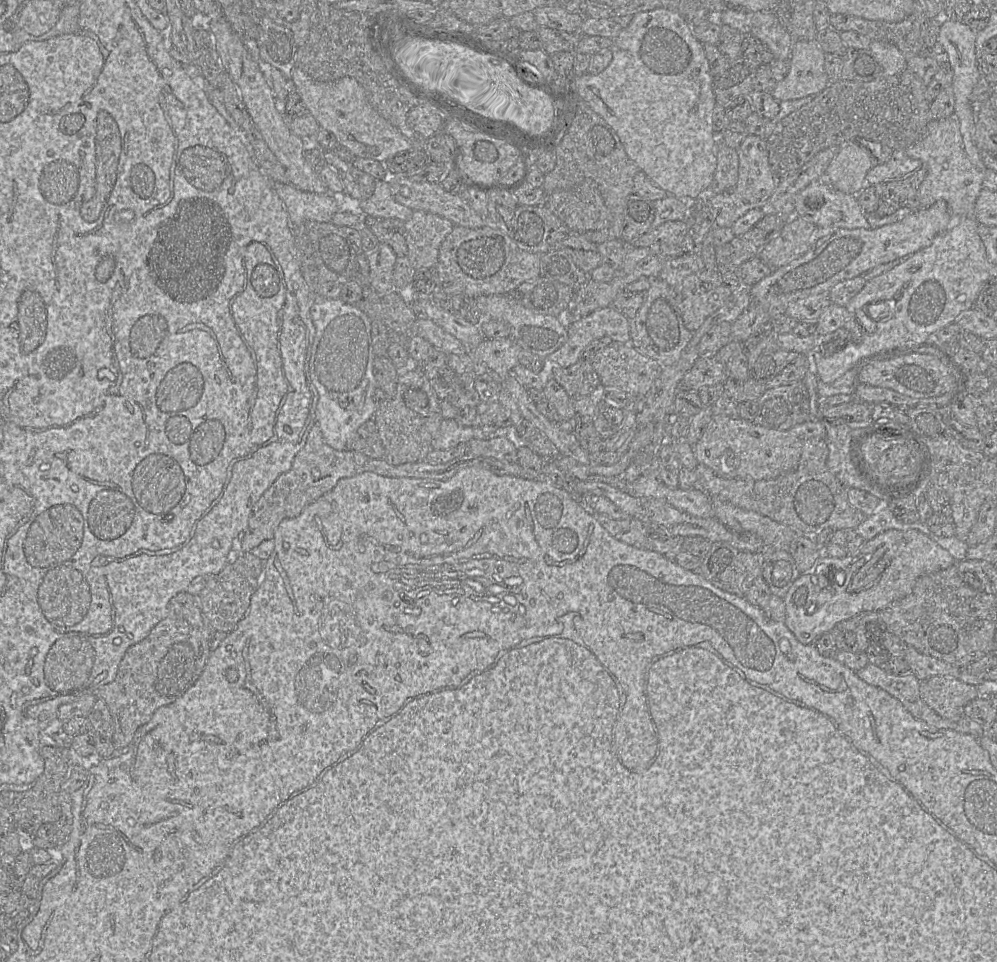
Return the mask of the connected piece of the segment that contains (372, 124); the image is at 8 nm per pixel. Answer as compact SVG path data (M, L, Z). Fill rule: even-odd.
M295 66L292 81L306 111L314 116L320 128L334 133L337 141L347 147L355 157L385 162L399 152L412 149L412 141L370 104L364 87L356 78L346 76L335 81L321 82Z

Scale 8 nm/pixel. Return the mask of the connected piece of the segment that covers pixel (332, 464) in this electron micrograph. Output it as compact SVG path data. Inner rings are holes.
M315 423L308 433L304 446L295 455L291 467L275 479L253 506L248 526L242 538L242 551L244 553L250 552L263 541L273 539L275 530L282 520L297 517L307 505L332 490L342 478L352 477L363 472L374 472L387 477L448 480L467 467L481 467L496 475L509 475L527 480L547 482L547 476L543 472L524 468L518 462L505 462L493 458L468 455L442 464L421 460L393 465L385 458L374 459L363 454L362 451L332 448L325 442L320 427Z

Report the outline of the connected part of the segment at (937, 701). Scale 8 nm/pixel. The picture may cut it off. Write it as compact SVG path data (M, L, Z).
M944 676L921 681L919 692L925 704L945 719L963 717L966 705L981 695L975 686Z

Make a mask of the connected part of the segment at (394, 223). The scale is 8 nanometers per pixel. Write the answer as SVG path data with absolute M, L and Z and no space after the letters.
M364 216L363 225L373 232L379 242L389 245L397 257L407 256L405 222L396 218Z

